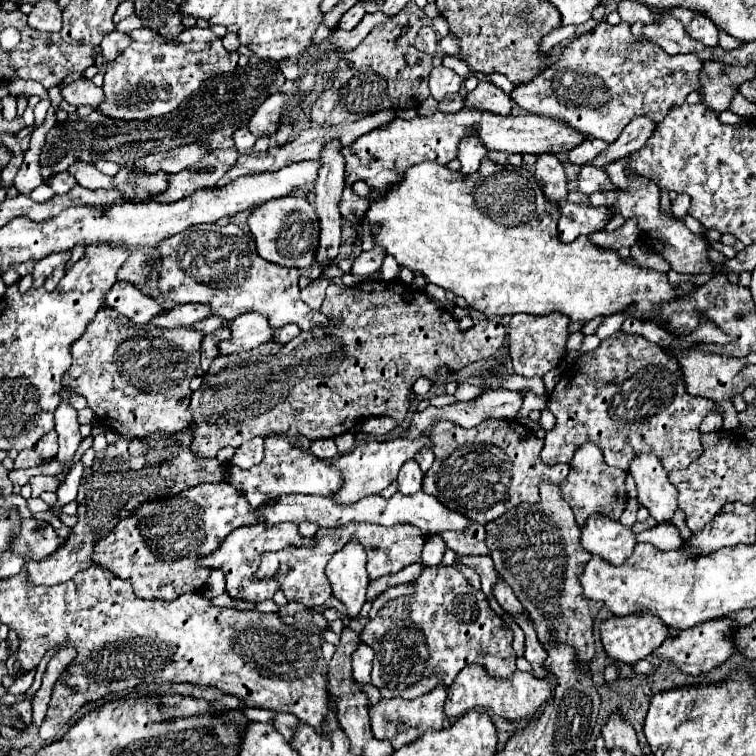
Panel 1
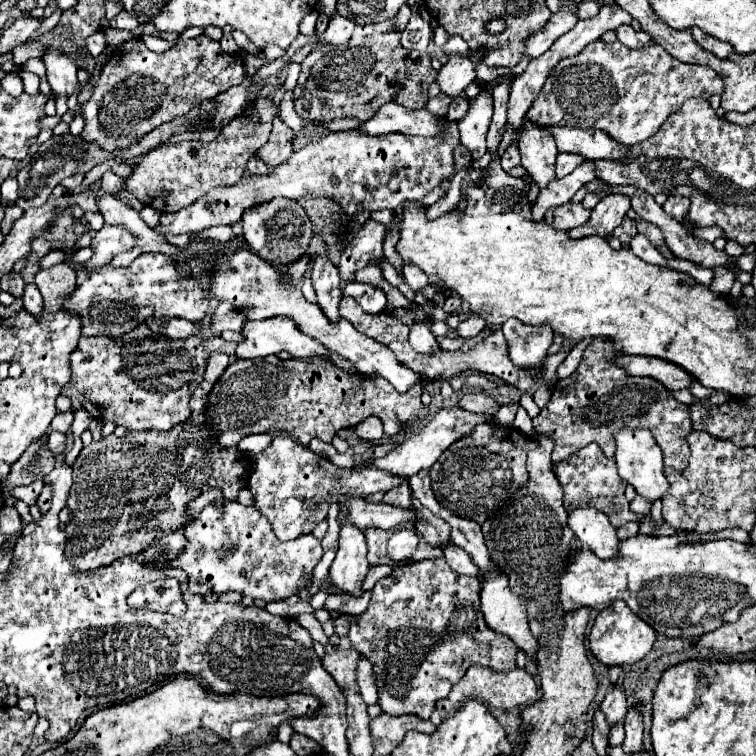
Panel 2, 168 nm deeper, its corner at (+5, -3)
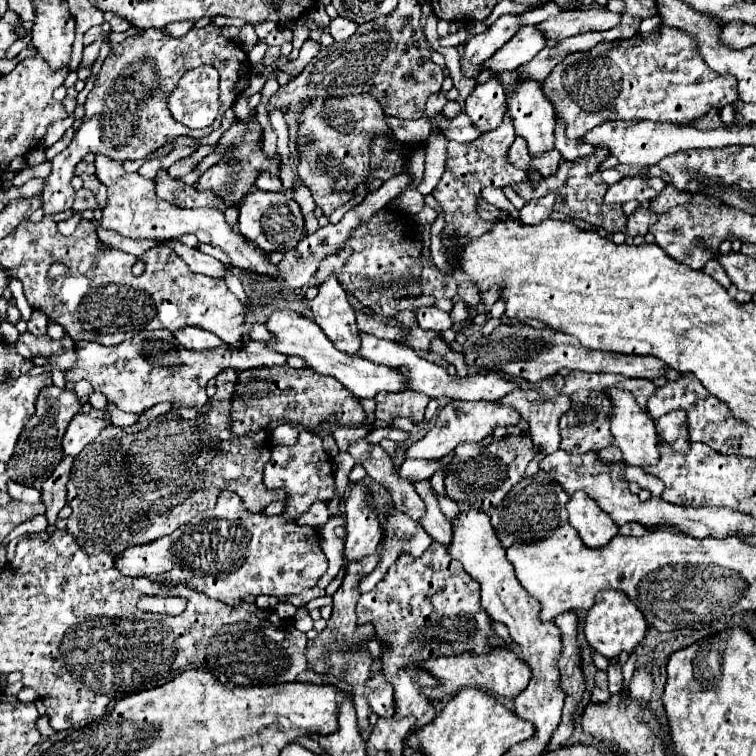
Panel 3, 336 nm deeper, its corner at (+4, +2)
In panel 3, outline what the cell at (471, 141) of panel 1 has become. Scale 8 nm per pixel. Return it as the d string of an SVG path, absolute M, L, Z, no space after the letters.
M491 77L487 83L477 83L473 93L465 101L465 113L483 133L497 129L503 123L505 111L507 97L497 77Z

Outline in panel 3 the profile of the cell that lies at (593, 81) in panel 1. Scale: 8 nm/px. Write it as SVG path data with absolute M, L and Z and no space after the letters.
M657 27L653 33L649 35L635 35L631 39L625 41L605 41L599 43L597 47L589 49L589 51L579 51L579 53L571 53L567 55L559 65L555 65L555 69L551 71L551 75L543 81L543 91L545 97L553 103L557 117L565 121L567 125L567 135L573 139L579 139L581 135L585 135L587 131L591 131L593 127L605 123L605 121L639 121L639 119L649 119L649 121L667 121L667 123L691 123L695 119L699 119L701 115L707 115L707 111L711 109L723 109L725 105L737 103L737 81L729 75L719 75L715 73L709 65L705 65L705 59L701 59L701 55L697 55L697 51L693 51L693 39L689 39L689 35L685 35L685 31L677 31L675 27Z

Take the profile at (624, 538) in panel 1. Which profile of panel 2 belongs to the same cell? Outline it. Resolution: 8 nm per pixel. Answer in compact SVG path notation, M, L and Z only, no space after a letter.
M578 508L568 516L568 526L578 536L582 544L586 544L598 558L610 558L618 552L618 536L616 528L610 524L608 516L604 516L596 508Z

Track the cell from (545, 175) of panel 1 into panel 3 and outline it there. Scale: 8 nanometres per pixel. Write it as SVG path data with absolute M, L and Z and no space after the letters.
M521 75L519 83L507 97L507 105L515 133L527 141L529 153L535 157L551 151L555 141L555 109L543 95L541 85L535 79Z

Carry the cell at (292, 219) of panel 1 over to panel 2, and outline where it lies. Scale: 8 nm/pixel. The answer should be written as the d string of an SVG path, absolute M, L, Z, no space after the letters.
M274 198L260 206L252 206L244 212L242 226L250 250L270 264L288 264L292 260L298 260L300 256L304 256L312 238L312 222L306 210L298 202L288 198Z

